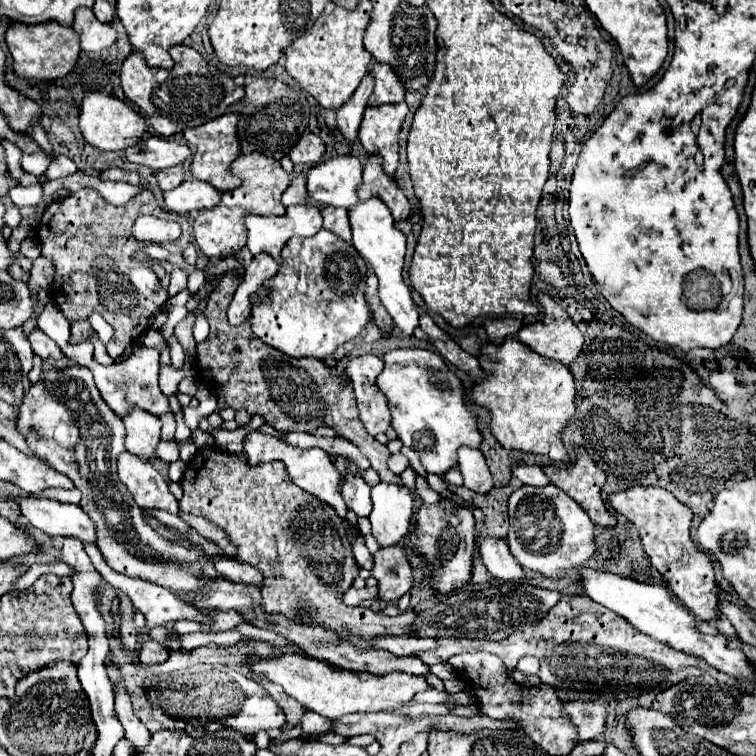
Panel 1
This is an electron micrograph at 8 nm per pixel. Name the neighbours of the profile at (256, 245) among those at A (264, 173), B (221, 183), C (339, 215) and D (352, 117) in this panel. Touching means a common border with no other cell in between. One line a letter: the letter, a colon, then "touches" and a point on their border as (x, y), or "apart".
A: touches (259, 215)
B: apart
C: touches (322, 219)
D: apart

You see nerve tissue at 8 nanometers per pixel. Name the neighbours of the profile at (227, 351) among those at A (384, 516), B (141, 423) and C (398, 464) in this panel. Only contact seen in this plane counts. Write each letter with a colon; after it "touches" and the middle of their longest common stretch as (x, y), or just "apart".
A: touches (391, 482)
B: apart
C: touches (389, 468)

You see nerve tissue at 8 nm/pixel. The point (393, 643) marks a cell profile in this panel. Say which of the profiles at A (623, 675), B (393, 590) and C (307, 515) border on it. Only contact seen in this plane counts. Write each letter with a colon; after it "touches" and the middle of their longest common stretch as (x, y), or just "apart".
A: touches (426, 649)
B: apart
C: touches (391, 635)

